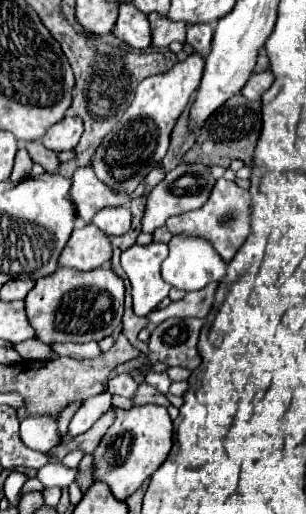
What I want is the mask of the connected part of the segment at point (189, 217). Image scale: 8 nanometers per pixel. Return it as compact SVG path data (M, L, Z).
M218 178L212 192L210 192L210 198L206 200L206 204L202 208L168 218L166 228L174 236L184 234L184 236L206 238L214 246L214 250L222 256L222 260L230 262L232 256L238 252L238 248L244 244L244 240L250 234L248 216L250 216L250 194L248 194L248 190L236 186L236 182L232 182L232 180Z

